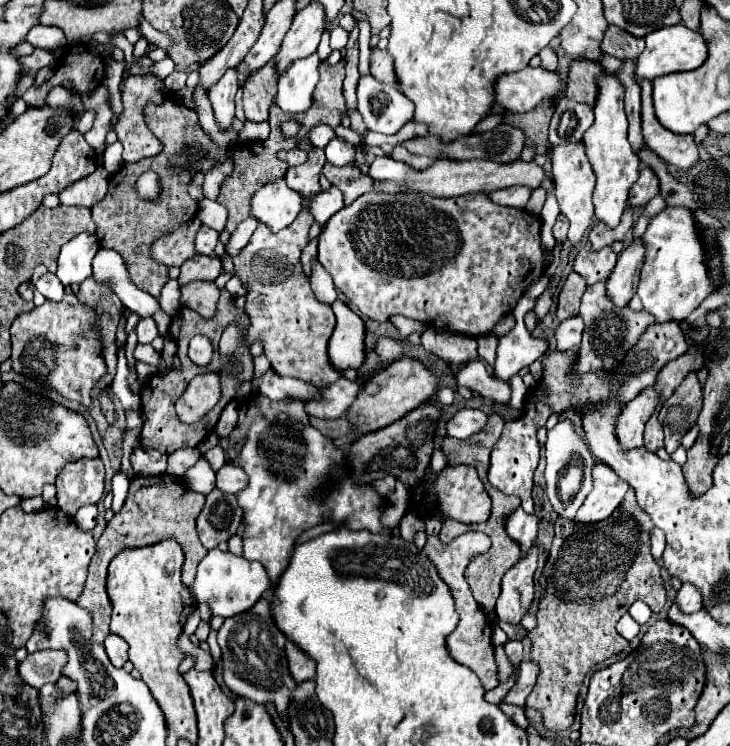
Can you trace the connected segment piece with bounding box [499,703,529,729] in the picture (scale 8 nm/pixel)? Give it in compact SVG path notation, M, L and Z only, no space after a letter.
M501 703L499 707L501 707L501 709L505 711L505 715L507 715L509 719L513 719L519 727L523 727L523 729L529 727L529 721L527 721L527 717L525 717L525 713L523 713L521 707L517 707L517 705L507 705L507 703Z

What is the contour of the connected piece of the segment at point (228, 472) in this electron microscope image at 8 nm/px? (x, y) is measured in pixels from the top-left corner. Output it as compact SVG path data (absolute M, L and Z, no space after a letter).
M225 463L219 471L217 471L217 483L215 483L221 491L225 493L237 493L247 485L247 475L245 471L241 471L241 467L233 467L231 463Z

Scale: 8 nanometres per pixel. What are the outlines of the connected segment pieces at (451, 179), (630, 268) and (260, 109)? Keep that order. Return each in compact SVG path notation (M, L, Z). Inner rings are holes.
M377 157L373 165L369 167L369 175L379 181L389 179L389 181L409 185L413 191L433 195L433 197L459 197L467 193L489 194L497 189L505 189L513 185L525 185L529 189L537 189L541 187L541 181L549 179L541 165L537 165L535 161L521 161L521 159L511 161L511 163L495 163L495 161L481 161L481 159L471 159L471 161L437 159L429 169L417 171L389 157Z
M633 239L627 249L619 255L619 261L607 281L607 293L617 307L629 303L637 289L637 277L645 261L645 245L641 239Z
M267 63L265 67L249 75L249 81L245 81L243 87L243 109L247 119L251 121L267 119L269 105L273 103L277 93L277 81L279 71L275 69L273 63Z

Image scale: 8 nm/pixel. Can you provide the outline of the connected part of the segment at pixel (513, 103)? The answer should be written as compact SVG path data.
M531 67L509 75L501 75L495 85L495 101L513 113L527 113L535 109L543 99L555 99L561 95L567 81L543 67Z

